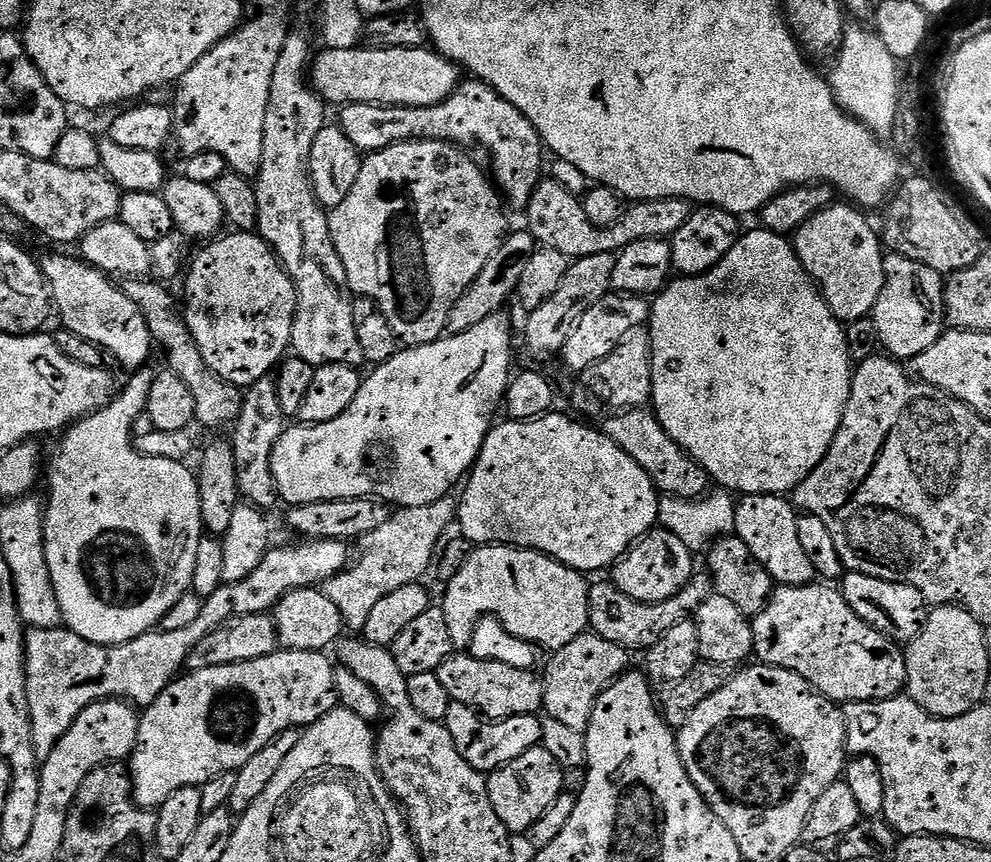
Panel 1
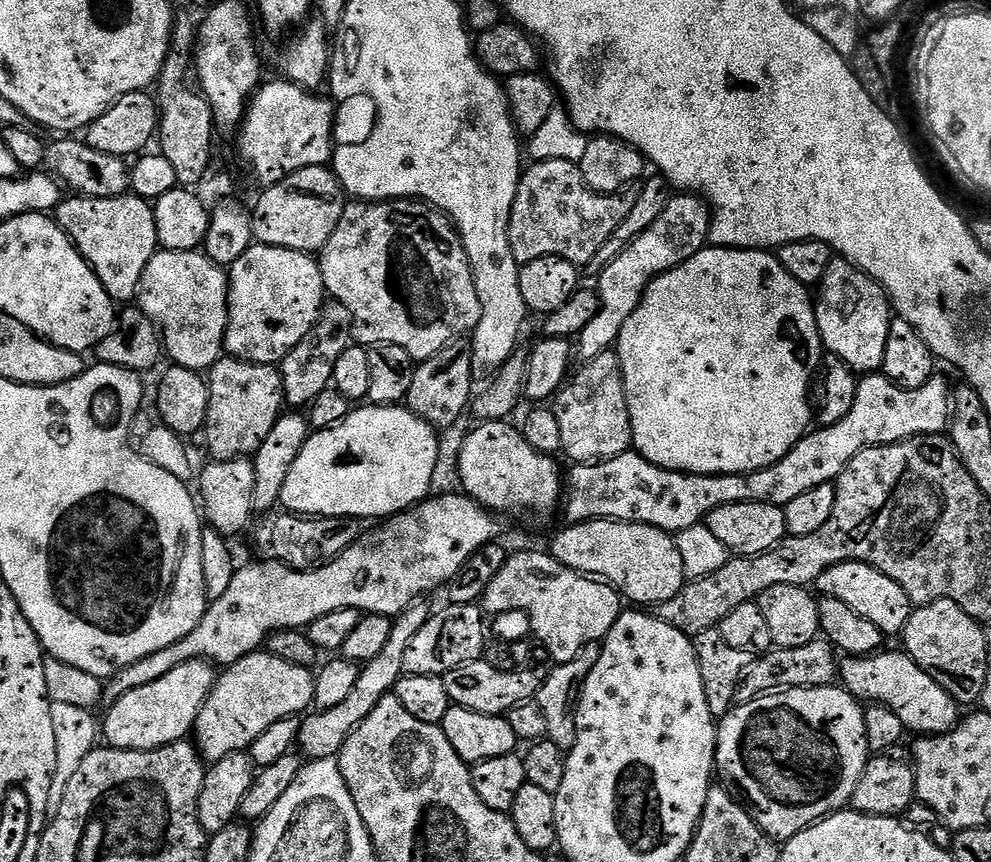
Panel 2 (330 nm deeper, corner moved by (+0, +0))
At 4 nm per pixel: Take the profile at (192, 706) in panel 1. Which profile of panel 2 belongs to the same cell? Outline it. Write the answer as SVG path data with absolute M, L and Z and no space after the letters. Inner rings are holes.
M267 650L251 652L238 662L227 665L217 675L216 685L212 687L212 692L206 698L196 719L194 743L201 757L205 761L211 762L226 758L226 754L247 752L248 747L254 742L254 738L258 738L258 734L263 734L274 722L307 713L313 707L315 689L316 677L312 668L282 662L282 658L270 654Z

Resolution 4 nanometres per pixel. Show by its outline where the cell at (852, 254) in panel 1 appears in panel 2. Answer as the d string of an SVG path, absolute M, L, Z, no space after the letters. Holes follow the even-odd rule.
M836 258L820 279L818 291L820 300L818 296L815 306L821 345L831 355L842 358L857 374L879 373L884 366L886 338L894 319L894 309L884 287L855 264Z

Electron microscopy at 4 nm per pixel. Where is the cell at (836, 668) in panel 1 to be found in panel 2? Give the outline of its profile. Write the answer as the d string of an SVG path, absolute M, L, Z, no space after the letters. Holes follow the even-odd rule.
M888 651L852 654L841 659L838 664L838 676L843 687L861 702L881 704L894 710L894 714L902 718L902 726L909 733L937 736L955 728L962 716L956 699L946 694L946 690L942 690L942 686L938 686L938 682L934 682L934 678L930 678L930 674L926 674L926 670L922 670L922 666L918 666L907 652Z

